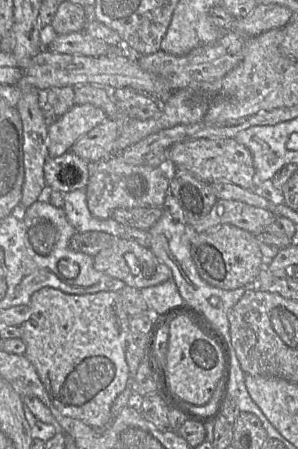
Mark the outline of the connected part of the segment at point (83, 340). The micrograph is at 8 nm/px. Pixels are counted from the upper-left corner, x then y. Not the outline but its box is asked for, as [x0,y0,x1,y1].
[20,287,129,427]

